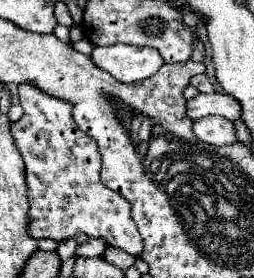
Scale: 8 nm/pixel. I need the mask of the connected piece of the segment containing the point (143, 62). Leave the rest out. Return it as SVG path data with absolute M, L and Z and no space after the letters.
M115 43L107 47L95 47L91 53L95 67L107 71L121 83L135 83L151 77L163 65L163 57L151 47L133 47Z

